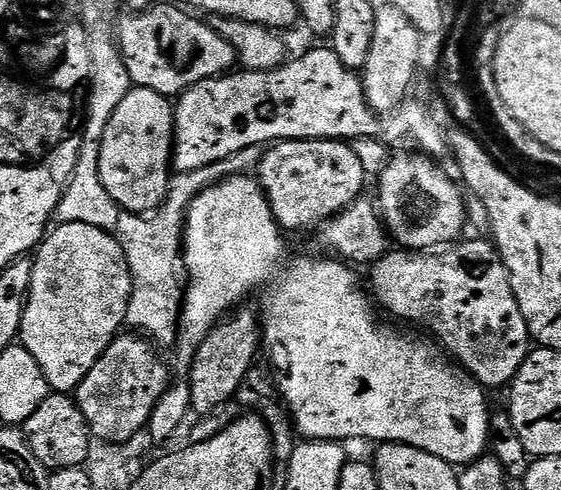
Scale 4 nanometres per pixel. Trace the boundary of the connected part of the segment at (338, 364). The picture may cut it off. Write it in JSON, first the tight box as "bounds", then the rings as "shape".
{"bounds":[180,174,492,465],"shape":[[[250,174],[232,175],[225,178],[216,183],[214,187],[207,187],[193,200],[183,225],[183,264],[187,267],[187,277],[180,318],[185,321],[185,337],[187,340],[202,341],[221,322],[224,316],[234,312],[242,304],[239,302],[246,295],[261,290],[266,283],[271,283],[275,279],[275,292],[267,299],[267,312],[262,312],[261,315],[261,343],[266,350],[268,347],[271,351],[283,351],[283,356],[279,359],[280,365],[283,366],[283,376],[277,379],[278,392],[290,412],[290,422],[303,434],[302,438],[304,440],[348,441],[347,439],[372,439],[375,445],[404,443],[410,447],[421,449],[433,457],[441,457],[441,461],[452,465],[466,465],[475,462],[476,459],[484,458],[489,447],[489,436],[492,432],[492,412],[487,411],[488,392],[480,383],[469,372],[464,371],[462,367],[452,362],[438,342],[432,341],[430,338],[427,338],[428,340],[414,339],[413,336],[406,335],[405,332],[398,331],[397,328],[390,327],[387,323],[382,323],[379,320],[380,312],[377,310],[372,296],[368,294],[365,287],[365,292],[363,292],[363,287],[359,284],[358,277],[355,276],[356,268],[354,266],[348,265],[335,257],[323,257],[327,259],[295,259],[284,271],[279,271],[287,263],[287,243],[283,238],[285,238],[284,232],[273,217],[266,193],[259,186],[258,178],[252,177]]]}

